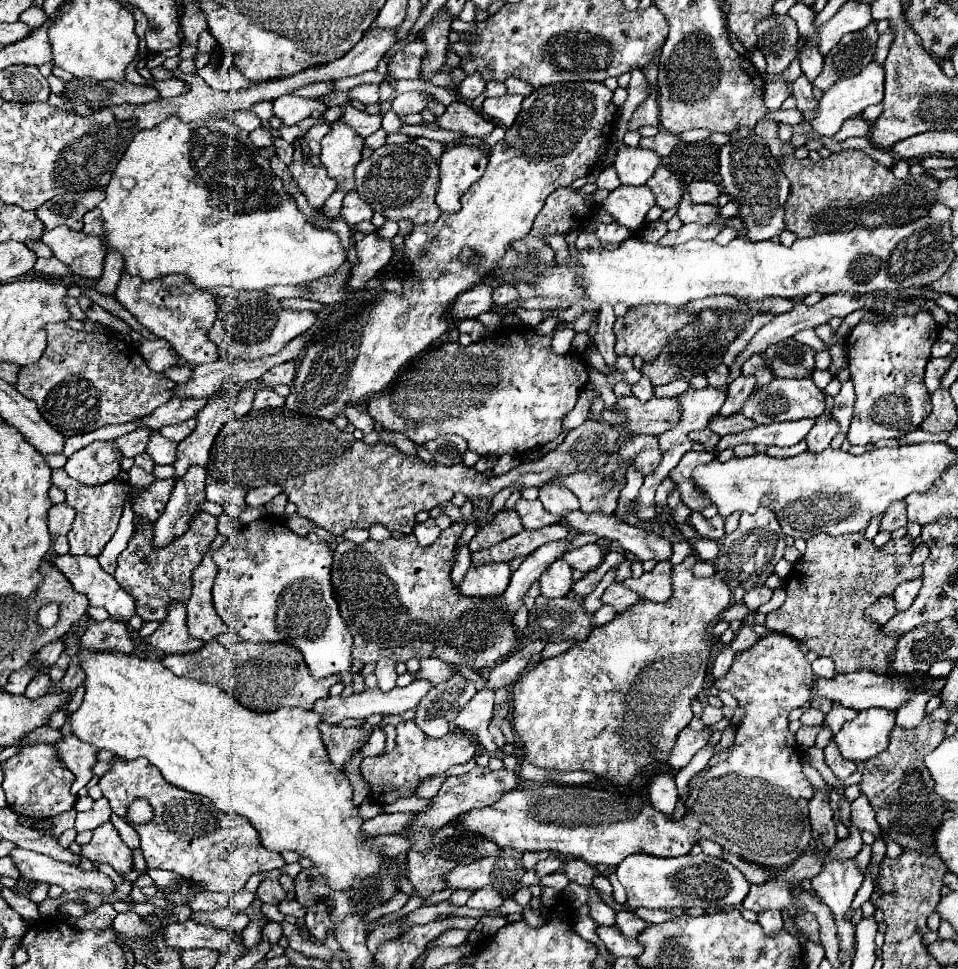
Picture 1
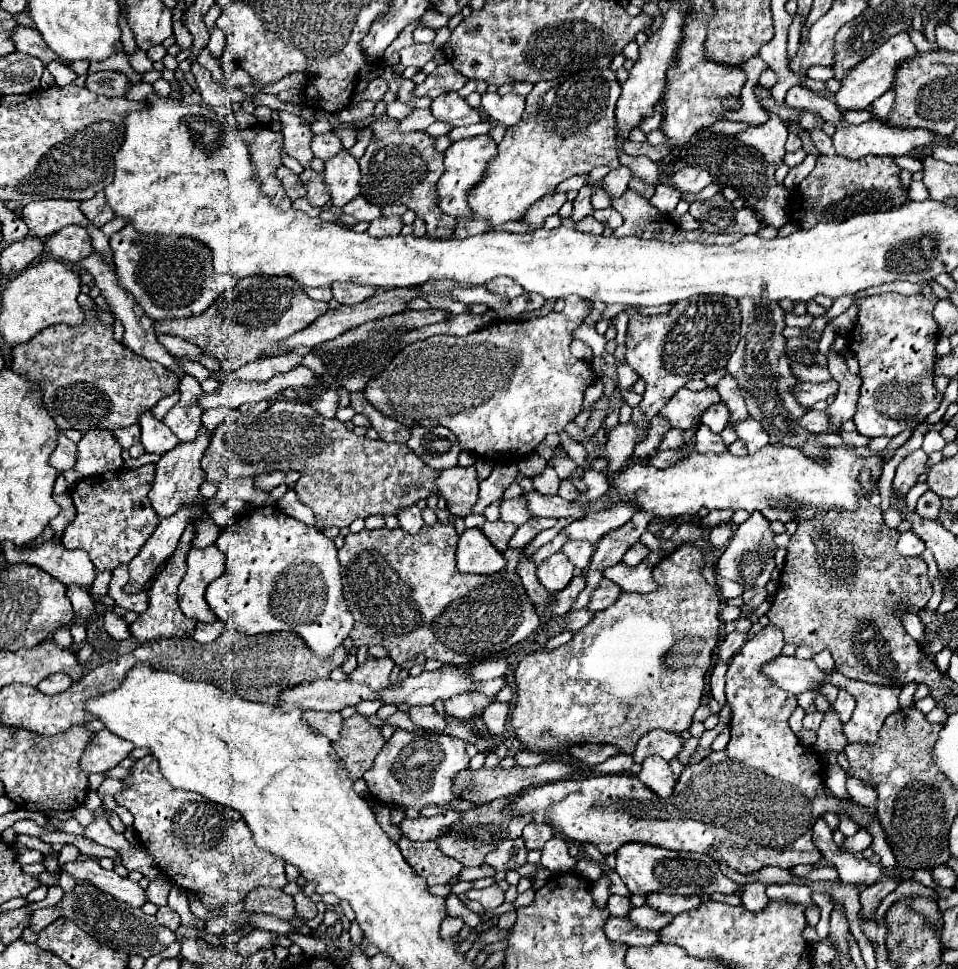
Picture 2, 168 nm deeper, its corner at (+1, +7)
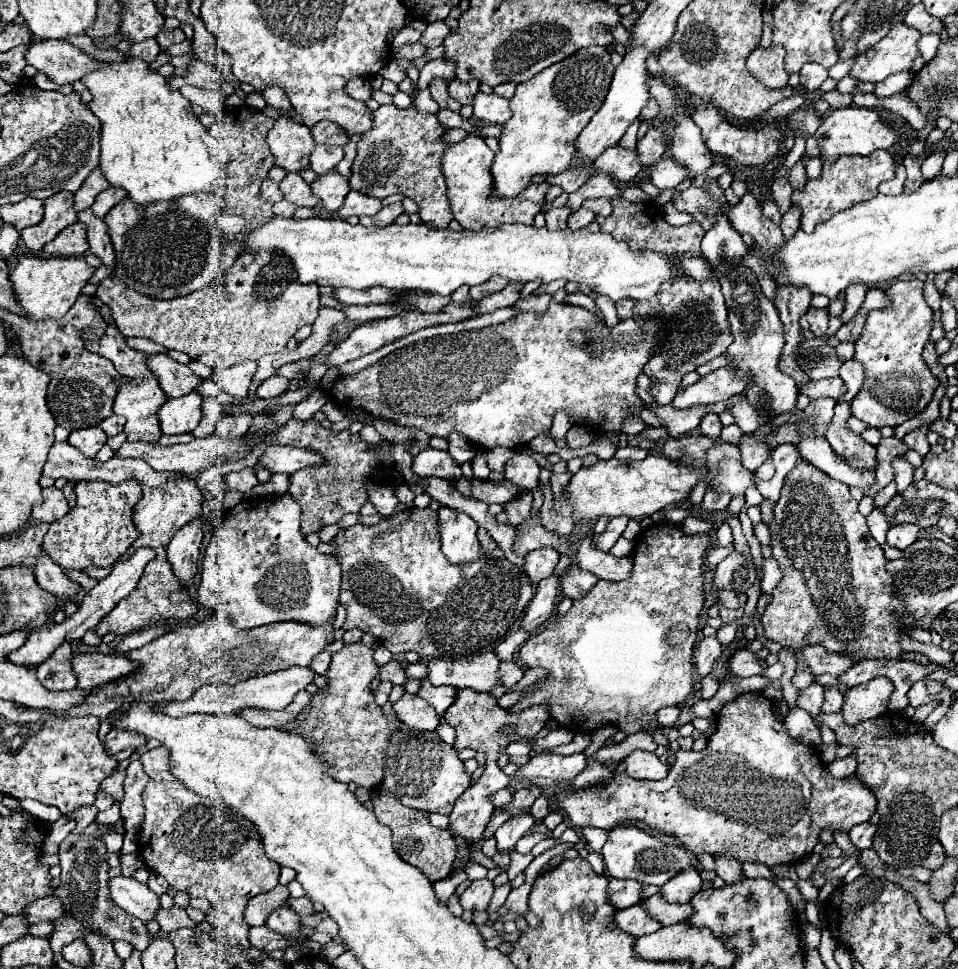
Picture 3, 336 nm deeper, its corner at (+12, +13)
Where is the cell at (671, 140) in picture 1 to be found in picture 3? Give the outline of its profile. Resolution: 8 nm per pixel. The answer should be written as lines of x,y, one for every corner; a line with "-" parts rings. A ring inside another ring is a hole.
612,145
596,159
594,169
610,175
616,181
632,181
642,171
642,163
636,149
630,151
620,145

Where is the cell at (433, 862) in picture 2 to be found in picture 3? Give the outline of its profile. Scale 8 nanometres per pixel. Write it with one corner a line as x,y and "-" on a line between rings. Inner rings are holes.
378,789
376,799
372,795
372,803
374,803
374,813
376,813
378,821
392,829
394,849
400,855
400,859
418,867
424,875
428,875
428,879
432,883
440,881
452,873
452,861
456,857
456,843
454,843
454,837
448,829
438,829
438,827
430,825
424,811
404,807
390,791

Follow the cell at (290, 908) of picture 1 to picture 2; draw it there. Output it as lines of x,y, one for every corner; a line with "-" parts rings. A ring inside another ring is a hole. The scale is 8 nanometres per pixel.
301,891
295,895
295,907
297,907
297,915
303,919
313,919
317,915
315,903
309,897
305,897

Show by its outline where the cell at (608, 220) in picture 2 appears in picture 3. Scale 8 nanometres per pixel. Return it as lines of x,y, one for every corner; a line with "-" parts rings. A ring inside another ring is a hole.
588,199
582,203
584,209
590,209
594,211
596,215
600,217
608,217
612,213
612,205
610,205
610,199

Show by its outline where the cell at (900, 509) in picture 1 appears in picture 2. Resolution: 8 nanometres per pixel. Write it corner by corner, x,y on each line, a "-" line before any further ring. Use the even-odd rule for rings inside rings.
923,449
909,453
909,455
901,461
901,465
897,467
893,485
895,485
901,493
907,493
907,491
917,483
917,477
927,471
927,461
929,461
929,455
927,455

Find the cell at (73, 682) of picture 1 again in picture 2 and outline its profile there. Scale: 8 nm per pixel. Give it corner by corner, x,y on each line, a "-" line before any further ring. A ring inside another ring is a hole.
67,585
67,597
75,609
75,615
91,621
95,615
95,603
89,589
79,589
79,585

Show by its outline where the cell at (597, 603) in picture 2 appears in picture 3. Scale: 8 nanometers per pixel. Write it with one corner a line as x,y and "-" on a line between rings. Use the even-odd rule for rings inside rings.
570,567
568,573
562,579
562,593
570,597
572,601
582,599
590,593
590,589
598,583
598,577
580,569
580,567

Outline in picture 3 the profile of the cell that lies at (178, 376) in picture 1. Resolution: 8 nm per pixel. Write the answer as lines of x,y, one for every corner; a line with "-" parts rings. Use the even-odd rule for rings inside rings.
192,391
178,399
166,399
166,403
158,409
158,421
164,435
180,435
194,431
200,423
200,403
202,397

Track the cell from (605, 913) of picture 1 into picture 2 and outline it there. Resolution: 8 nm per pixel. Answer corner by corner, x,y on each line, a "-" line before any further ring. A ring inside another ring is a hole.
611,895
609,897
609,903
607,903
607,909
613,917
625,917
629,911
631,911
631,901
629,897
619,897
619,895

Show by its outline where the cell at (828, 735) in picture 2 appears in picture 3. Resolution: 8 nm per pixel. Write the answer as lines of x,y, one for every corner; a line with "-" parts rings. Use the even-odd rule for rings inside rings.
812,683
808,689
800,691
798,697
798,707
806,709
814,719
822,713
822,703
824,703
824,687
820,683

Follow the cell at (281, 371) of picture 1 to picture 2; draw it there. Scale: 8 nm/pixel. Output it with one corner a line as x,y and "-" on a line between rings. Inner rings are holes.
299,347
285,357
261,357
253,363
239,367
231,375
235,381
269,381
273,375
285,373
285,371
297,367
301,363
301,357
307,355
309,351
311,349
307,349
307,347

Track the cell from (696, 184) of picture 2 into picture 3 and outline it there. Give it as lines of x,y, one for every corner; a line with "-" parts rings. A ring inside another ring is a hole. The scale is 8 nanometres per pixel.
666,157
650,169
650,181
658,189
676,189
684,179
688,179
688,169
674,157

